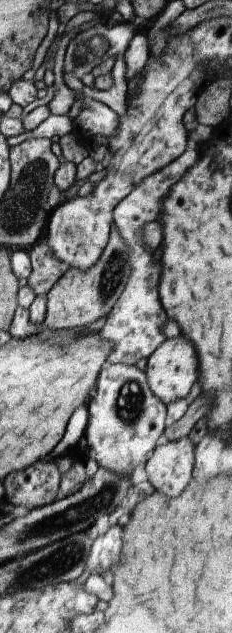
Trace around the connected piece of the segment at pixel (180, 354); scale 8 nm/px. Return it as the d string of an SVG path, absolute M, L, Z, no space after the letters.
M180 333L177 337L165 338L165 341L162 341L148 357L144 369L151 391L167 406L177 399L185 398L191 391L195 381L199 380L197 373L200 373L200 363L193 343Z

